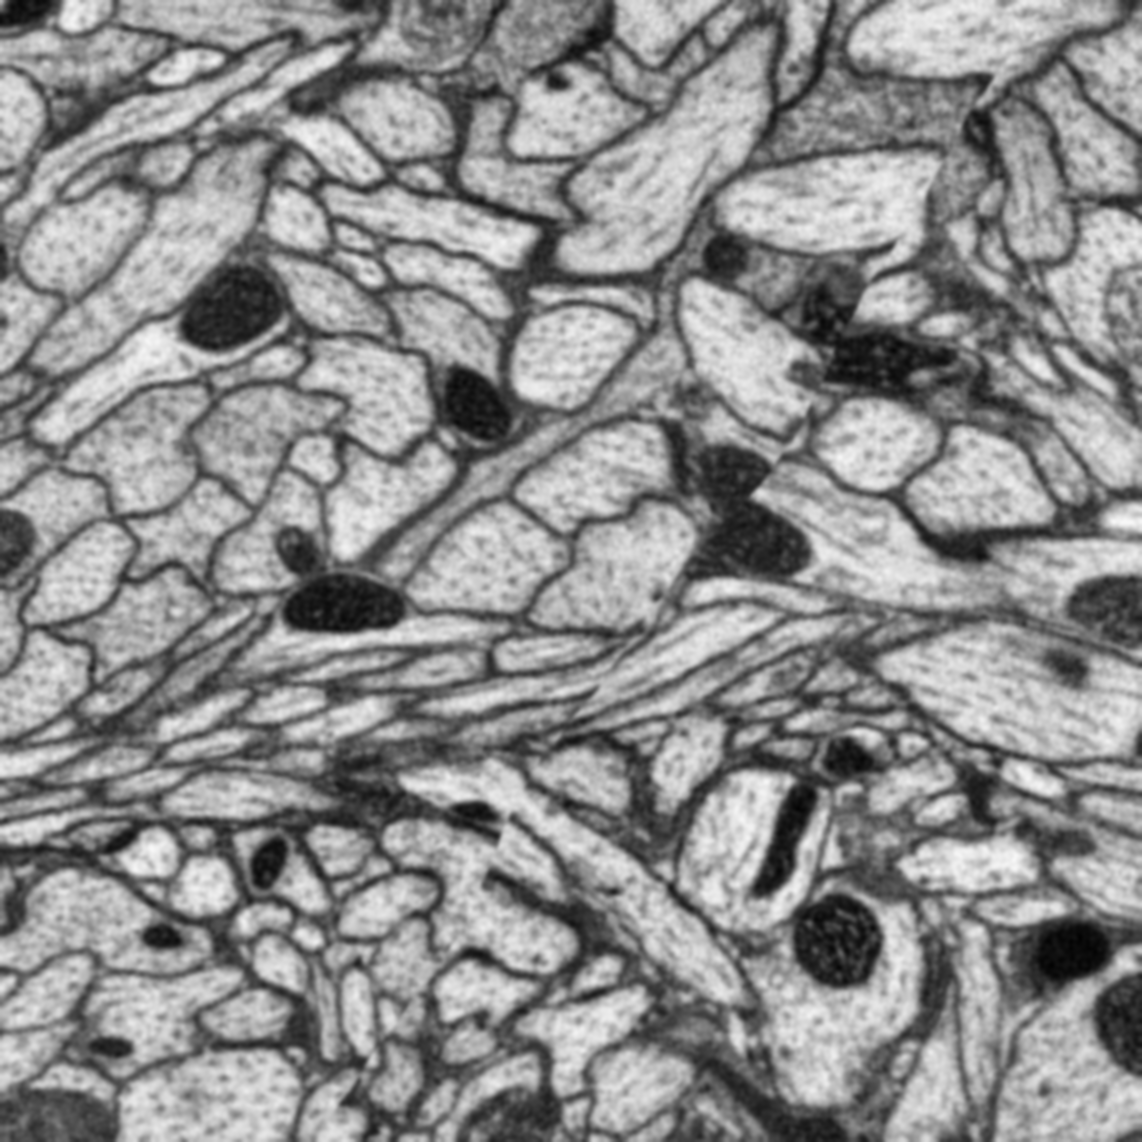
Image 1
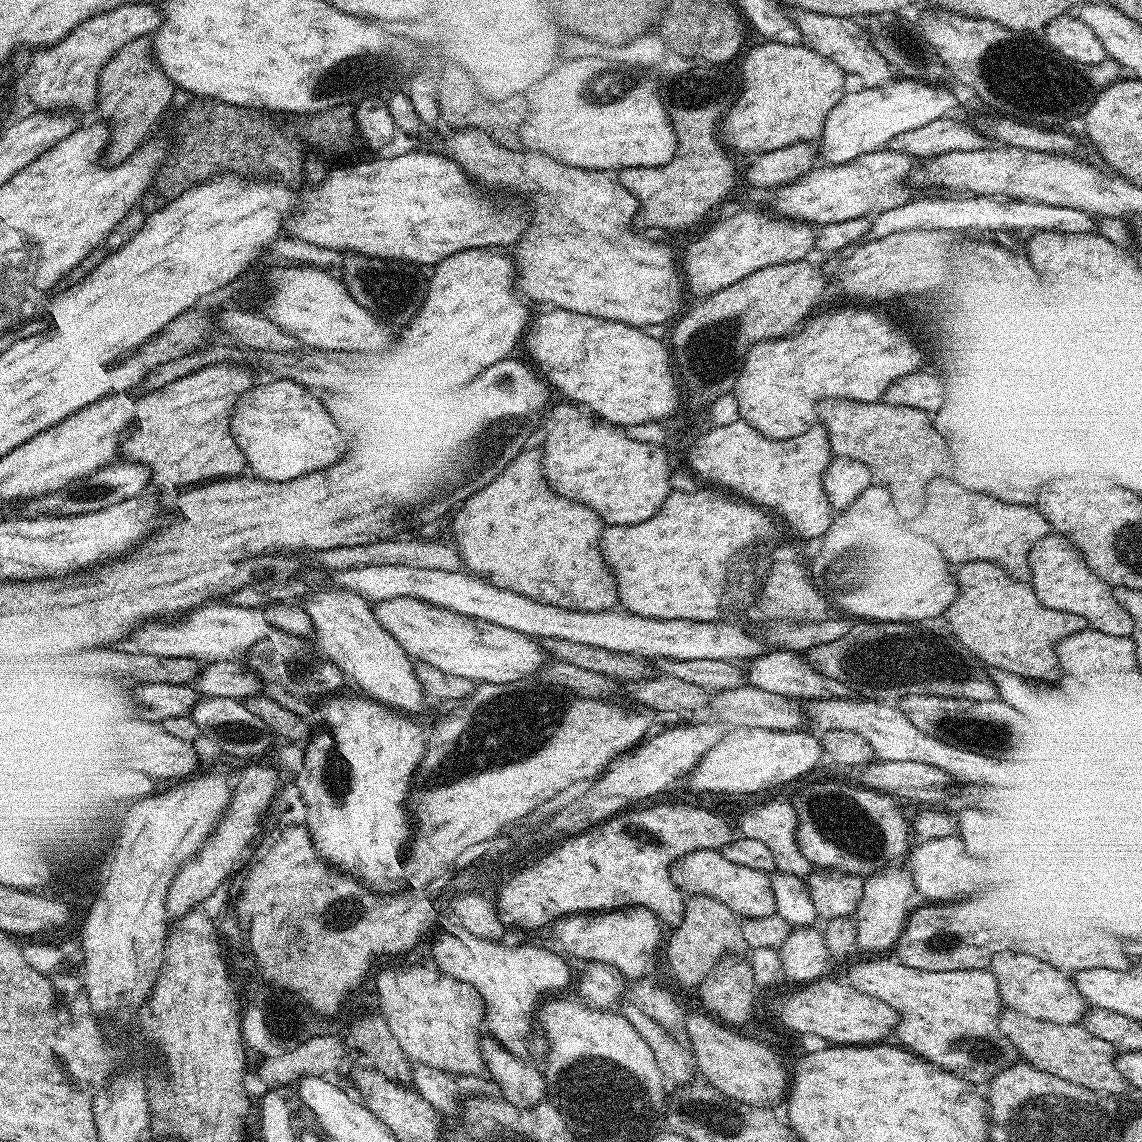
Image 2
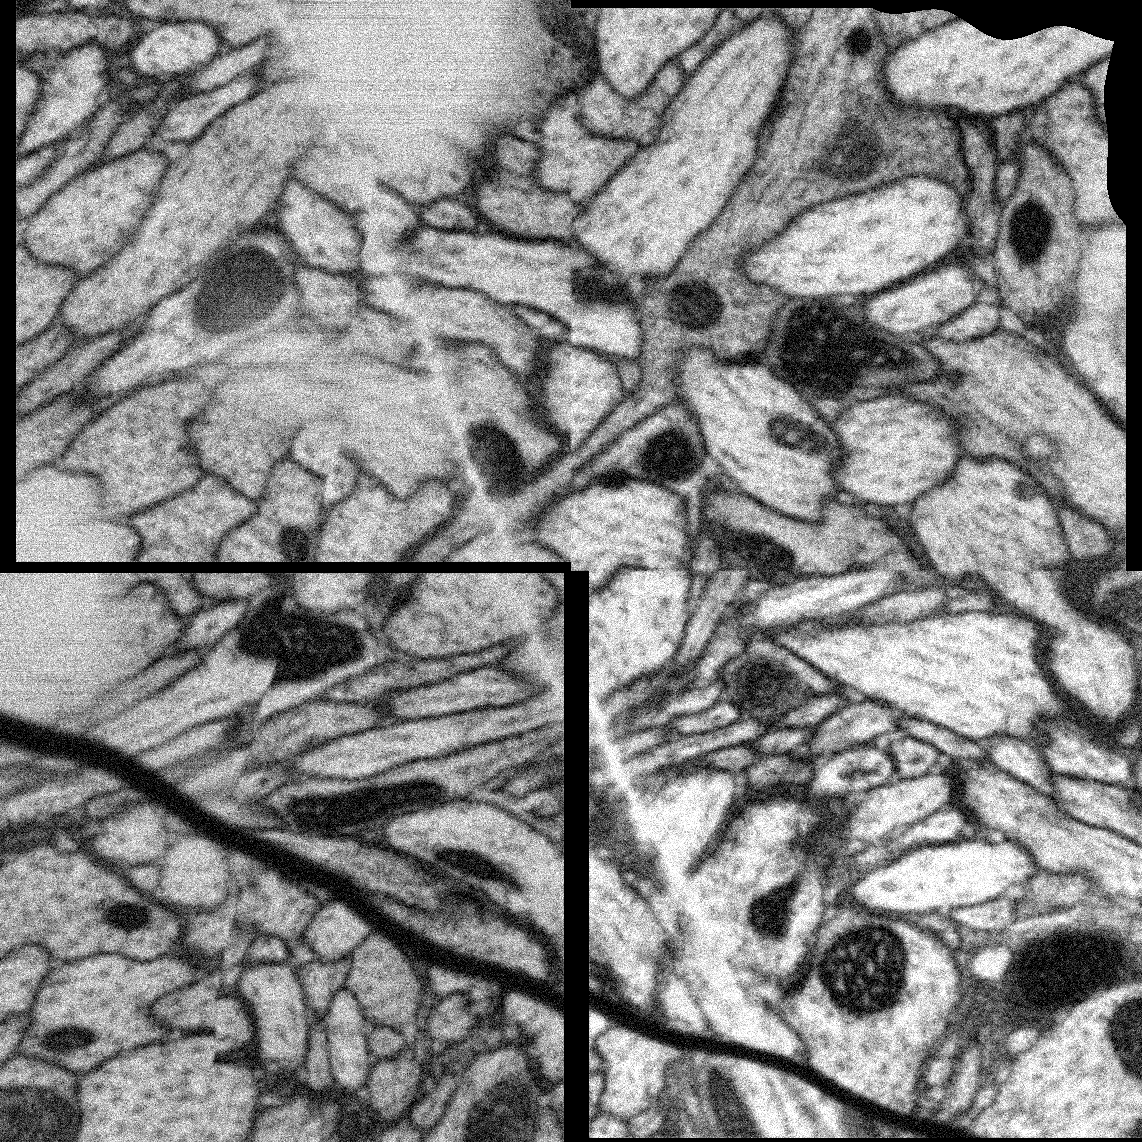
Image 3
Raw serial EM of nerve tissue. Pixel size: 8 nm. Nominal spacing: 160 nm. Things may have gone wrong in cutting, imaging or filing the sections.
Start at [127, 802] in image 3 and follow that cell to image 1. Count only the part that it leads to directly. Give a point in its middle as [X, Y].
[95, 837]

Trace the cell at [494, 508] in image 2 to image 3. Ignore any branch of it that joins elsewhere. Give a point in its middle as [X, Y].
[631, 628]

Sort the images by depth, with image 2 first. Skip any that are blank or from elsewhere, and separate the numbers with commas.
2, 1, 3

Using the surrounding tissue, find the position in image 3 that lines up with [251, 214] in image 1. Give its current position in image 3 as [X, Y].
[252, 203]

